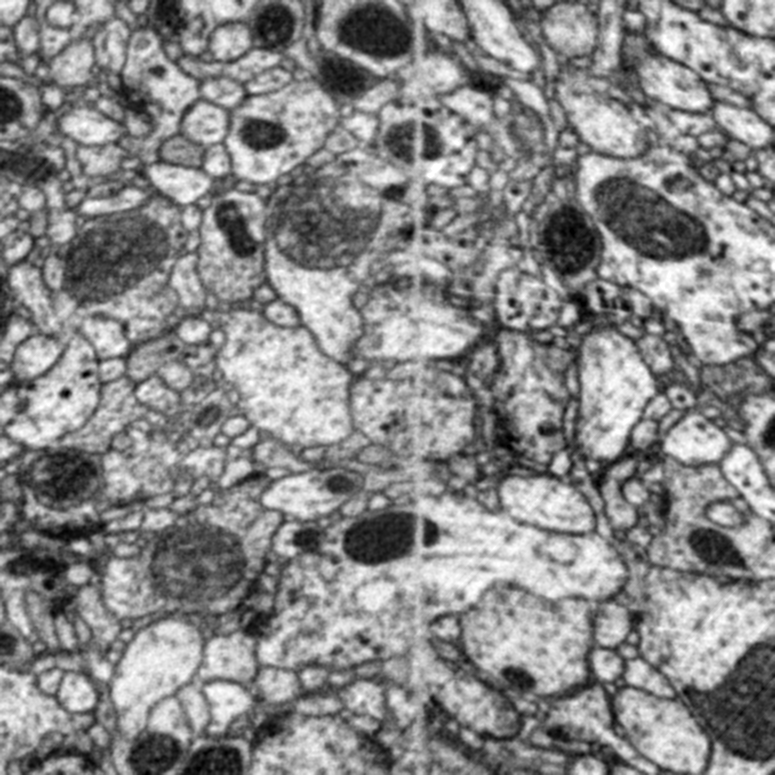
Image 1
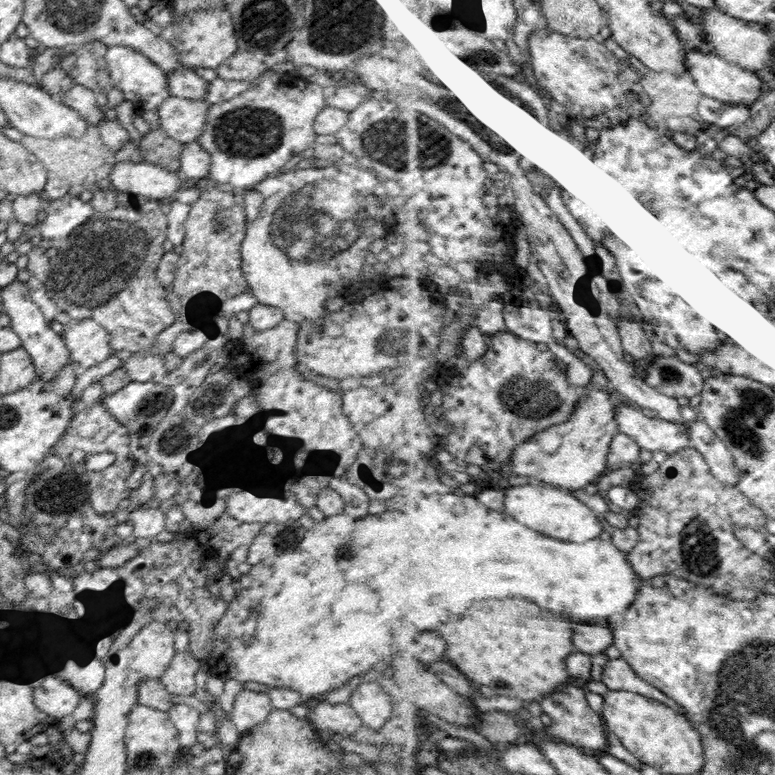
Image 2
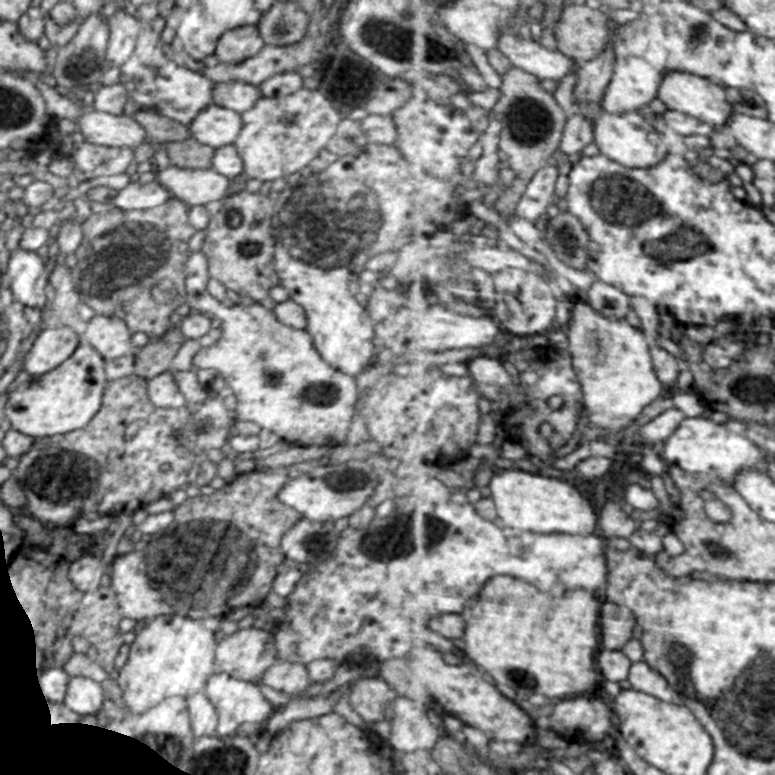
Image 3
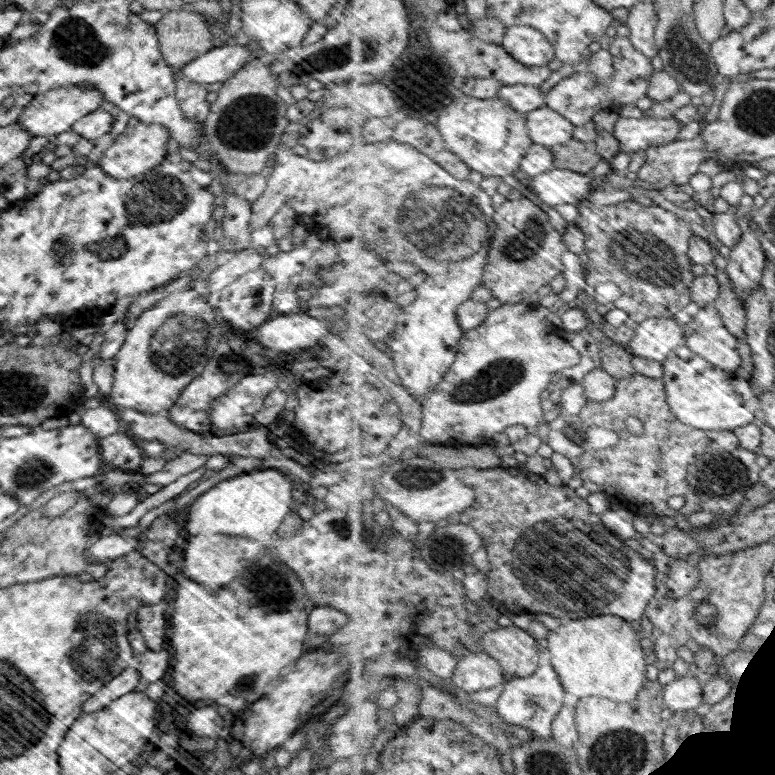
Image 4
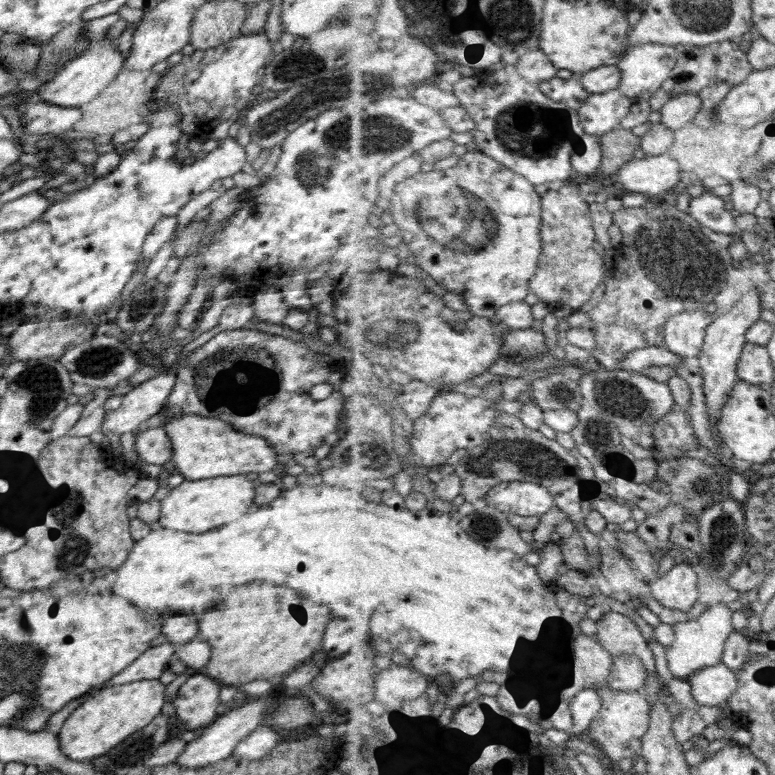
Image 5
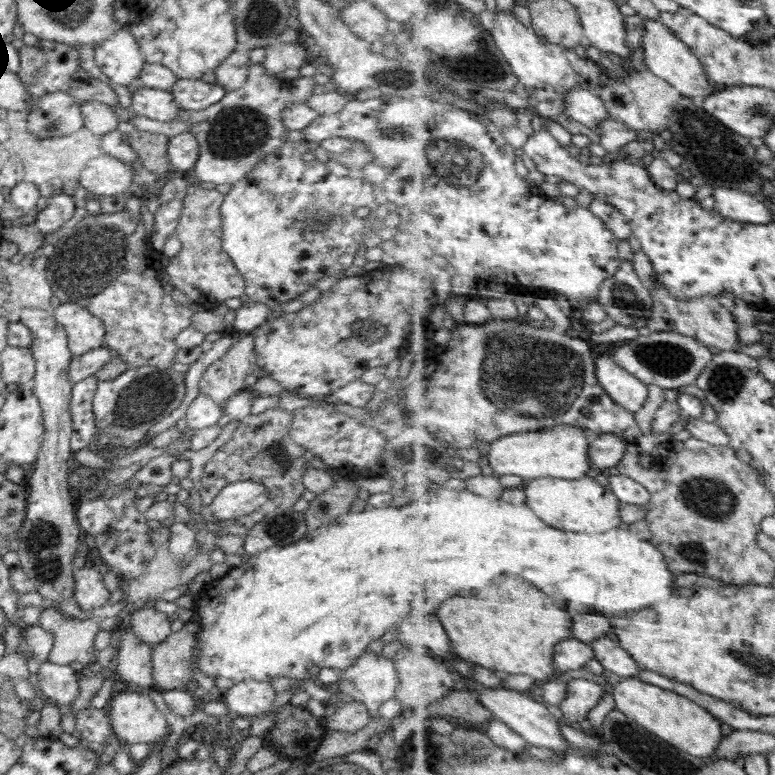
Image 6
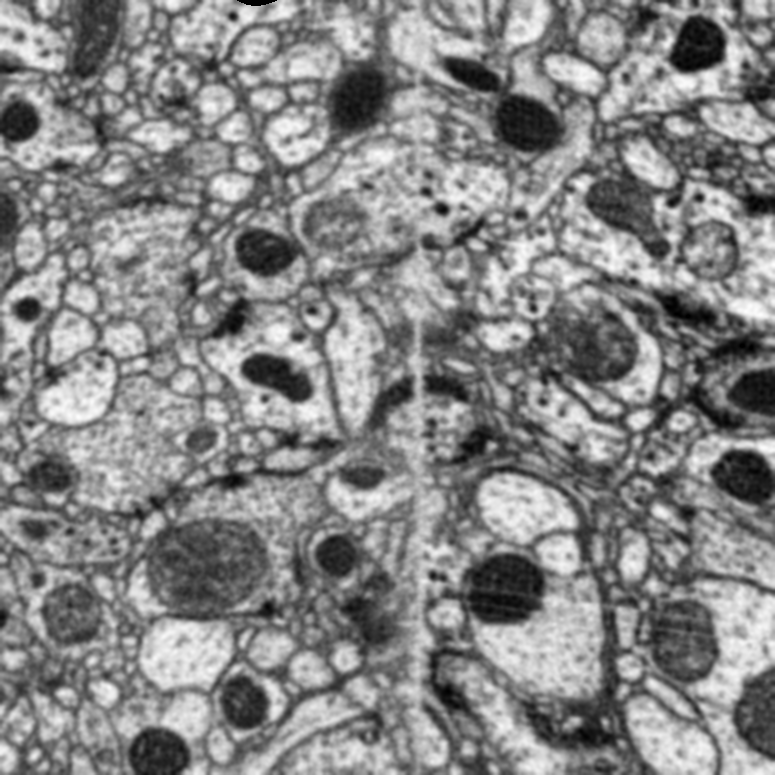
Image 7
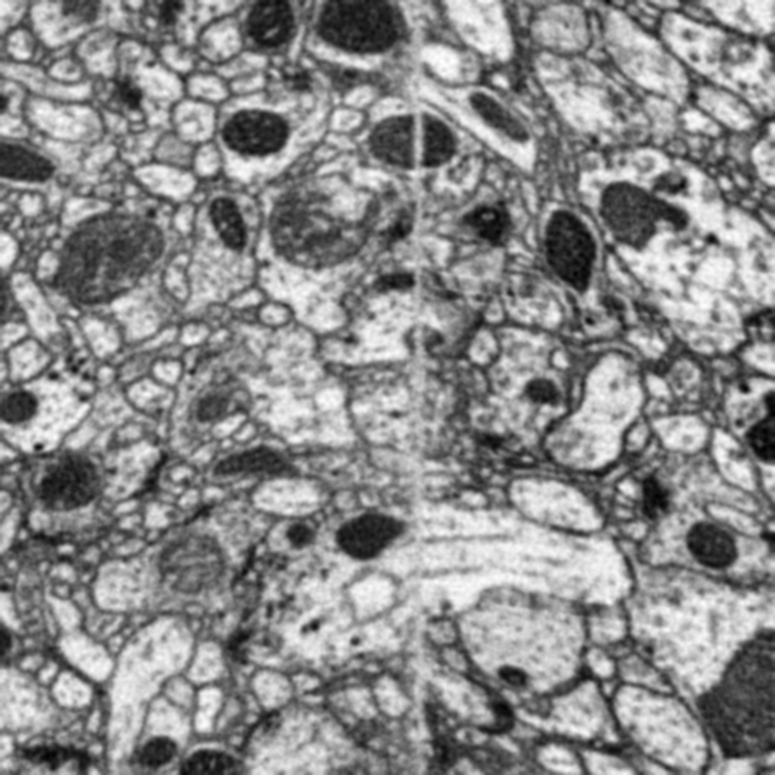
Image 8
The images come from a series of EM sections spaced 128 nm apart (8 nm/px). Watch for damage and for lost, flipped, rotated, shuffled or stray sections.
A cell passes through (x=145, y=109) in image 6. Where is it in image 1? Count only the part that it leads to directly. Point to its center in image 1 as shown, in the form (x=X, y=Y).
(x=205, y=123)

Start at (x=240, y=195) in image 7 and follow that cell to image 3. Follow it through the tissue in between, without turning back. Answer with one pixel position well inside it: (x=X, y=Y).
(x=196, y=187)

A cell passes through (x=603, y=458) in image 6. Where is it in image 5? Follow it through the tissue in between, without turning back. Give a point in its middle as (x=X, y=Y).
(x=150, y=445)

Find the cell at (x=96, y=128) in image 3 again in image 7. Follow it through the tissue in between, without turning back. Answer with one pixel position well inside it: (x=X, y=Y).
(x=165, y=137)

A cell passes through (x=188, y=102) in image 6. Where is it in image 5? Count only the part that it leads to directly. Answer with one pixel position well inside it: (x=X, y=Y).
(x=568, y=92)

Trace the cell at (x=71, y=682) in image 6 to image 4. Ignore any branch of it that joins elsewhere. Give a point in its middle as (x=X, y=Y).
(x=683, y=695)

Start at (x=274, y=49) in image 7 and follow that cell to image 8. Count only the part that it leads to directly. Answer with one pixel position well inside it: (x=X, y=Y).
(x=223, y=40)

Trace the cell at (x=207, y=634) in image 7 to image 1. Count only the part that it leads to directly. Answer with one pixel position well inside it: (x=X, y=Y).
(x=158, y=660)

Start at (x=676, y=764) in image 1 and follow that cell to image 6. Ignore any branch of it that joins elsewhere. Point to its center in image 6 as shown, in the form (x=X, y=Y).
(x=679, y=719)

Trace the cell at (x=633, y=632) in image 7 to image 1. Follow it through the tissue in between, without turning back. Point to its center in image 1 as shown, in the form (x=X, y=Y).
(x=615, y=624)

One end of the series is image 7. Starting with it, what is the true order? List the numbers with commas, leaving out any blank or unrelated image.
7, 4, 3, 1, 8, 2, 5, 6

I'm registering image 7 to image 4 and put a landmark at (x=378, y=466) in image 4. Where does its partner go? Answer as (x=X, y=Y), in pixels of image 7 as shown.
(x=396, y=466)

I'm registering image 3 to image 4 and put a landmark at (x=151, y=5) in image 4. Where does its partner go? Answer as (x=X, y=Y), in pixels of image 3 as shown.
(x=623, y=5)

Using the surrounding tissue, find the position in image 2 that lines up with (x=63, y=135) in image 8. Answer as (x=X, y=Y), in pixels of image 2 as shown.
(x=60, y=138)

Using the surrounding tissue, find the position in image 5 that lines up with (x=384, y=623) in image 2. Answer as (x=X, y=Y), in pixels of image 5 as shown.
(x=379, y=612)

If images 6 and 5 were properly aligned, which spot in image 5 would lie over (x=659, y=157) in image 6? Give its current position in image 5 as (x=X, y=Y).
(x=115, y=157)

